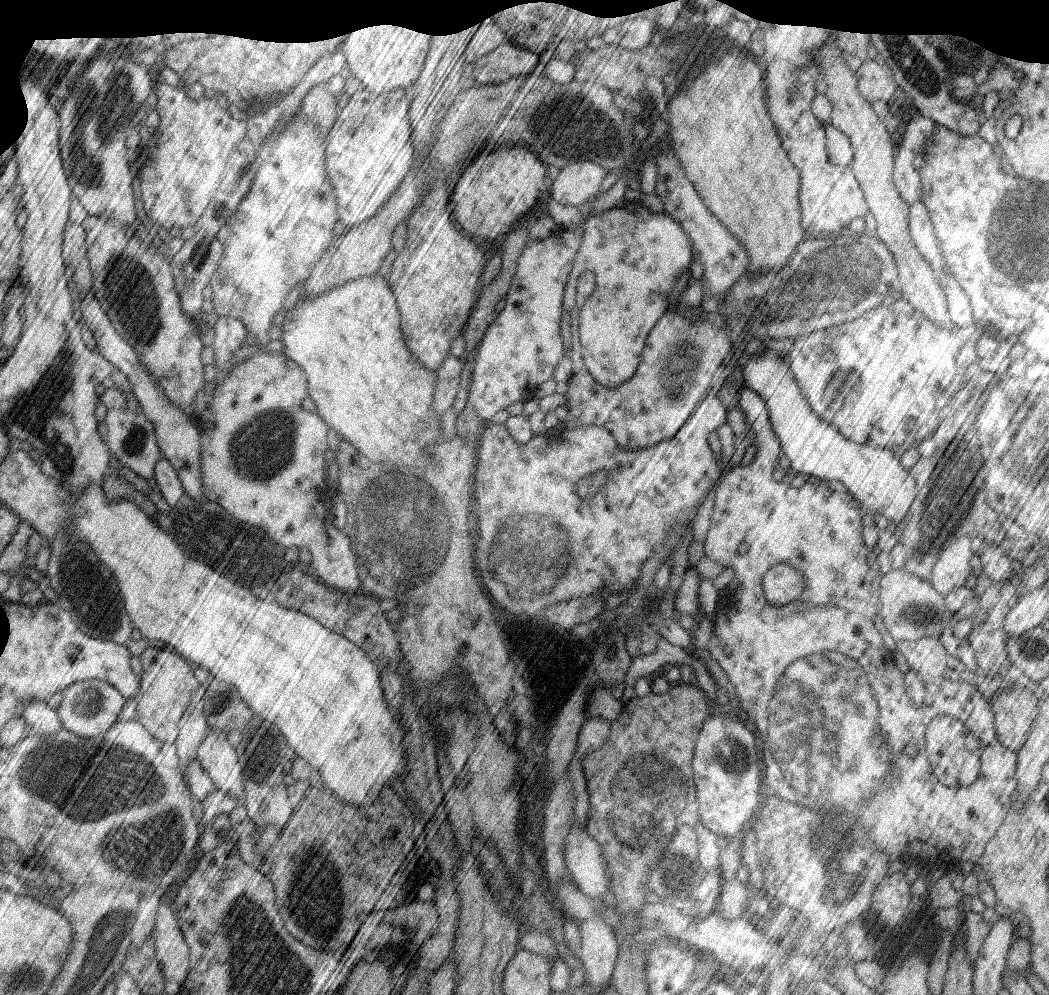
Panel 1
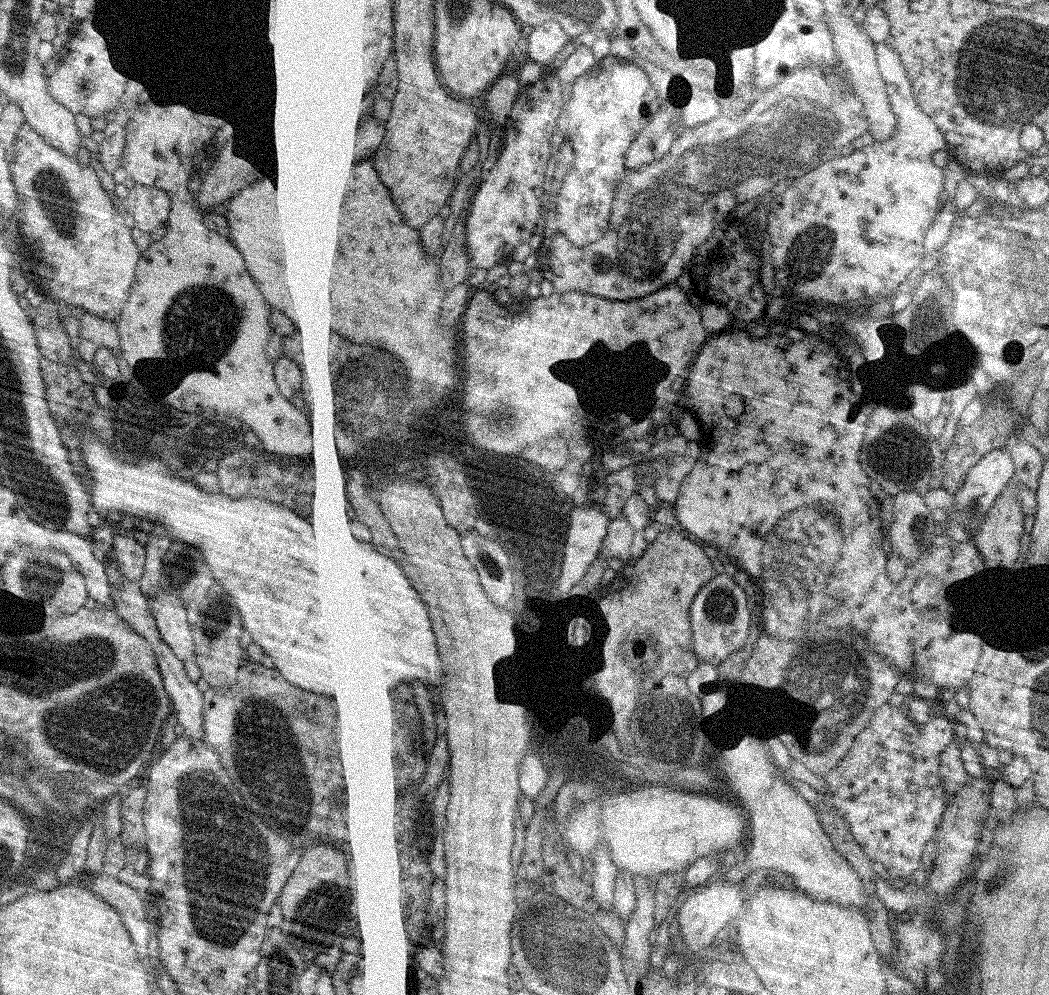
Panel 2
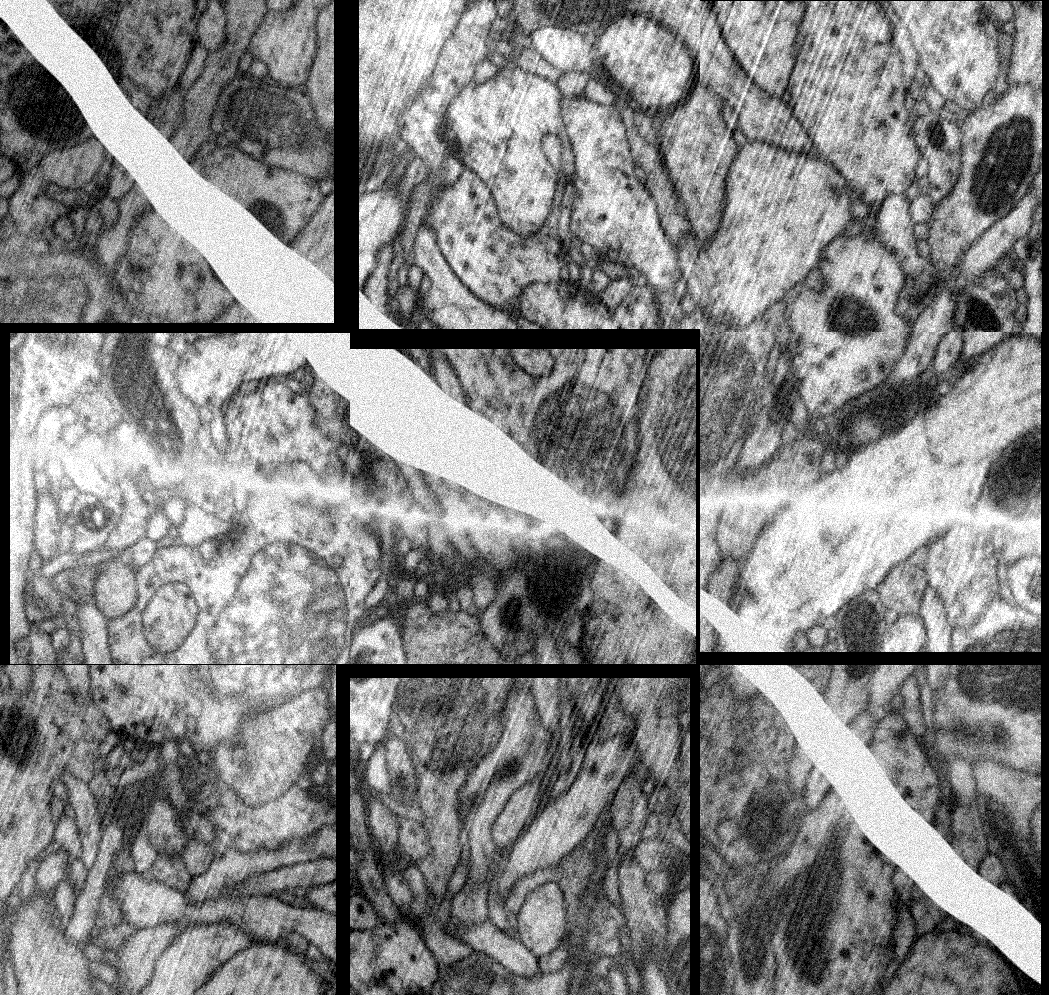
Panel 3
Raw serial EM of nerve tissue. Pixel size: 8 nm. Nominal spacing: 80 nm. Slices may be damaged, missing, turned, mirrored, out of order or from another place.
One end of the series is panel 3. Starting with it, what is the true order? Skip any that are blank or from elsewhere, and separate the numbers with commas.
3, 1, 2

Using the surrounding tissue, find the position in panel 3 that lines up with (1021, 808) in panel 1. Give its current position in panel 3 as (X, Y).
(77, 672)

